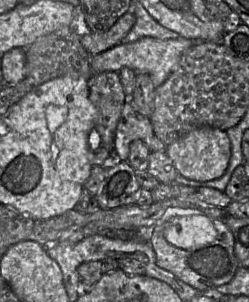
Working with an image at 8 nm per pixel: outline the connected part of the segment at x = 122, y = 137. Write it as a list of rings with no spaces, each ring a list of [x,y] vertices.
[[[128,99],[122,108],[113,145],[121,161],[128,160],[130,145],[135,140],[143,141],[151,152],[166,152],[167,146],[156,136],[150,119],[139,113]]]

